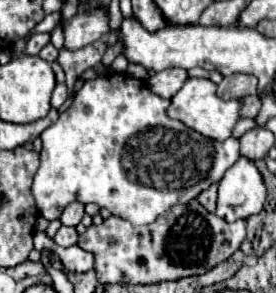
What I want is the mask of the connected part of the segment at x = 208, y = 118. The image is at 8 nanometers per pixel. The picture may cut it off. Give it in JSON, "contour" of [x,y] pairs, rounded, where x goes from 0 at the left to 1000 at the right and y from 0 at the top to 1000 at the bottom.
{"contour":[[[678,266],[663,300],[620,334],[620,362],[605,389],[634,410],[656,410],[685,437],[714,444],[721,457],[772,471],[772,478],[822,478],[866,410],[880,341],[808,341],[786,328],[786,287],[757,280],[757,266]]]}

